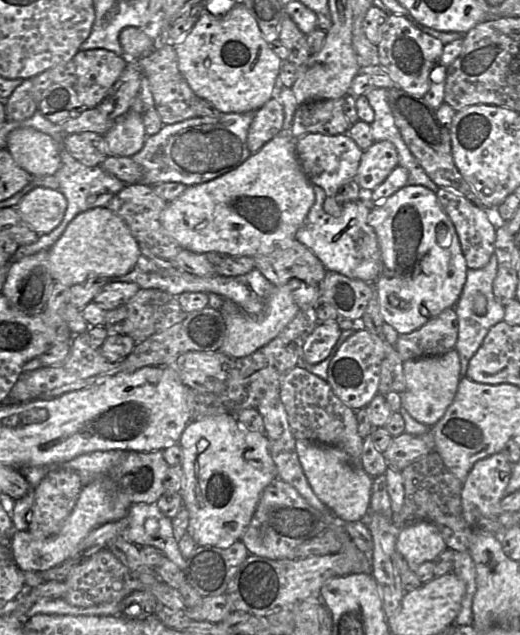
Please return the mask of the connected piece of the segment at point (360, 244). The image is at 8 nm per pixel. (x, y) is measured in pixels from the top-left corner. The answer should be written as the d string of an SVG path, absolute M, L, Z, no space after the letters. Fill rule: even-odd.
M313 185L315 202L310 208L296 238L303 243L323 263L328 271L340 273L352 279L374 283L380 274L381 252L377 235L368 223L368 216L376 203L371 200L372 191L364 191L364 196L356 201L340 202L341 215L334 217L325 212L323 205L327 198L324 189Z

